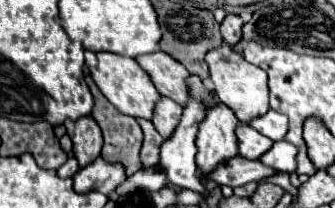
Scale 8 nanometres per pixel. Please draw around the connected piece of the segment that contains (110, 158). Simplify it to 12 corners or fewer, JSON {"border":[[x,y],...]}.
{"border":[[93,92],[93,120],[103,134],[101,158],[119,162],[127,178],[143,168],[143,132]]}

